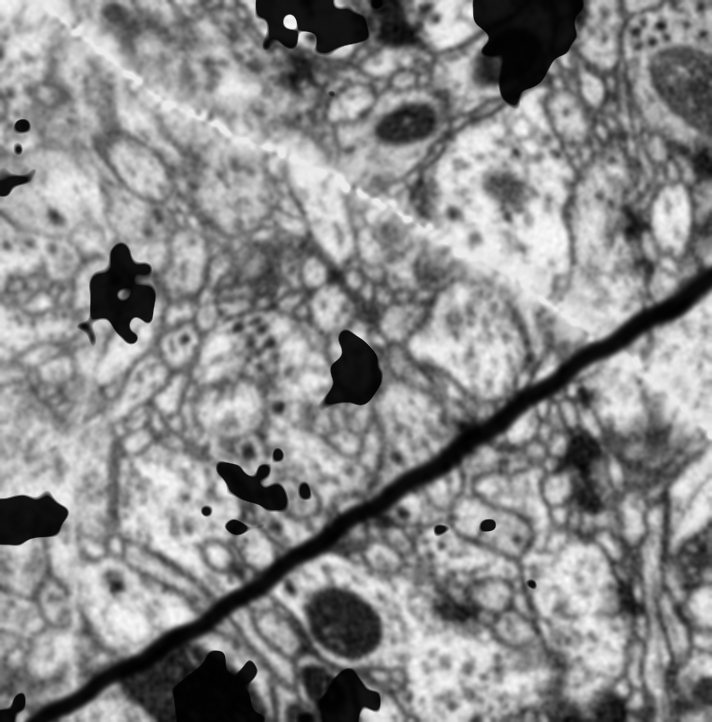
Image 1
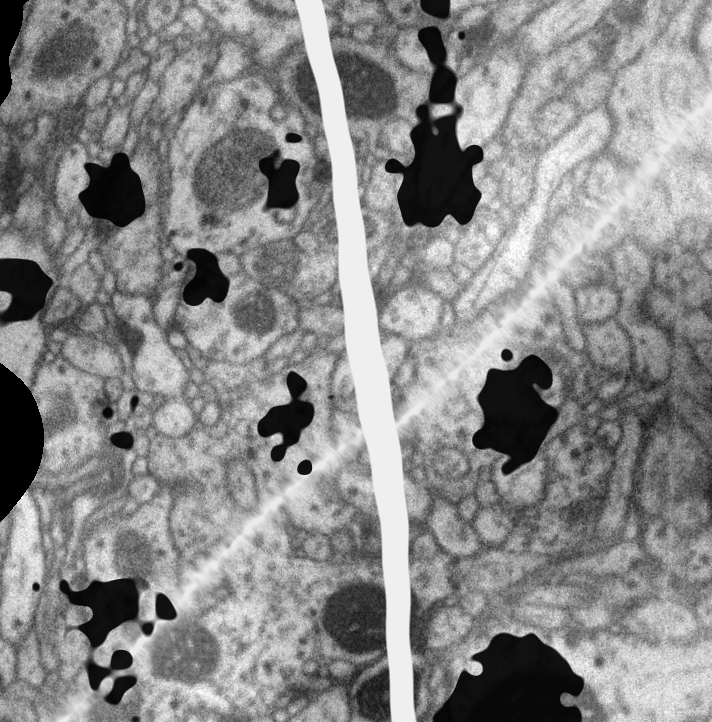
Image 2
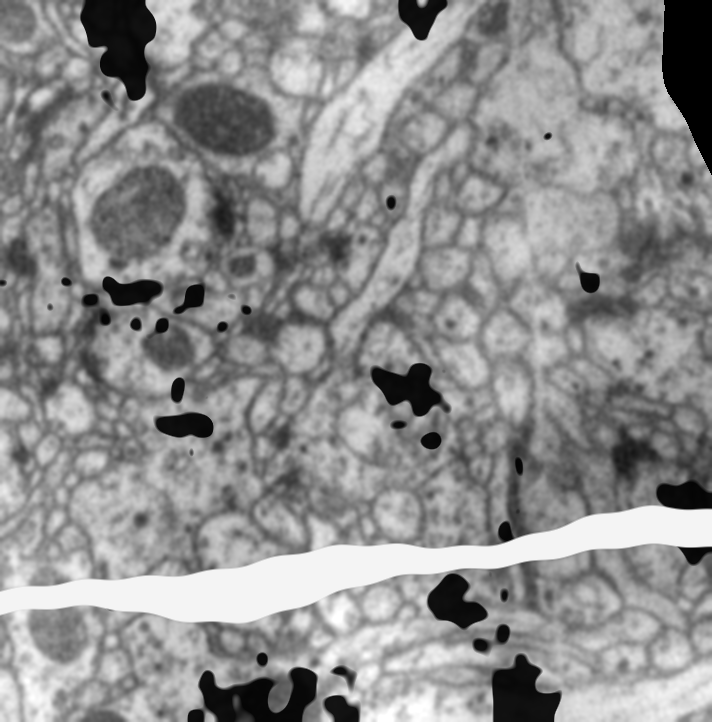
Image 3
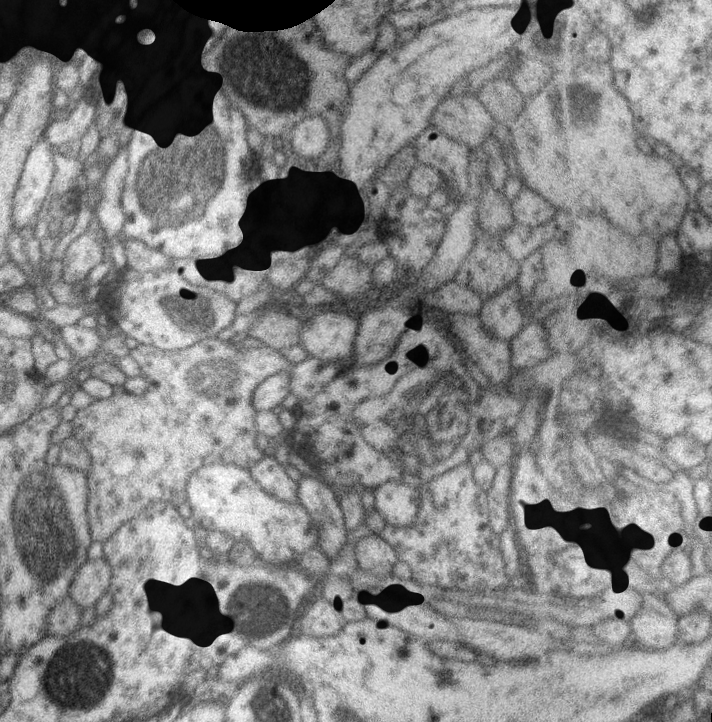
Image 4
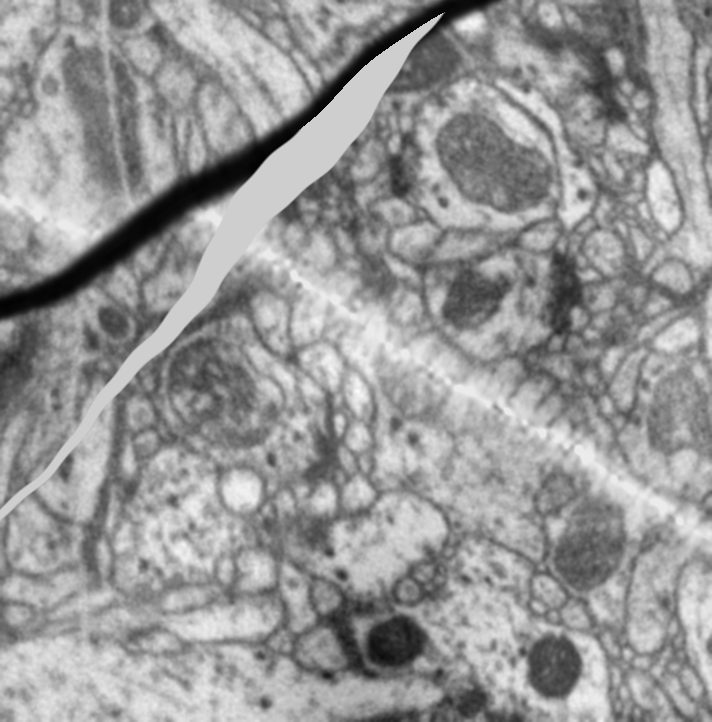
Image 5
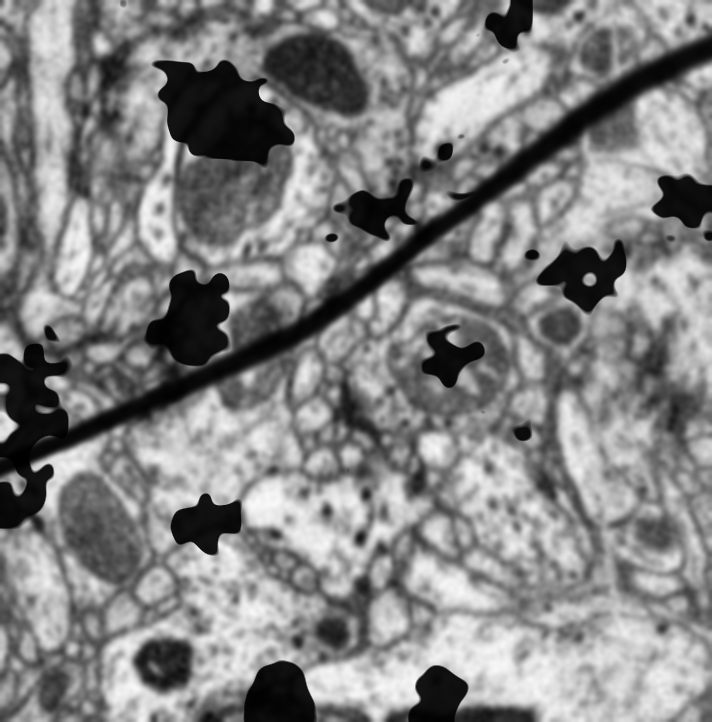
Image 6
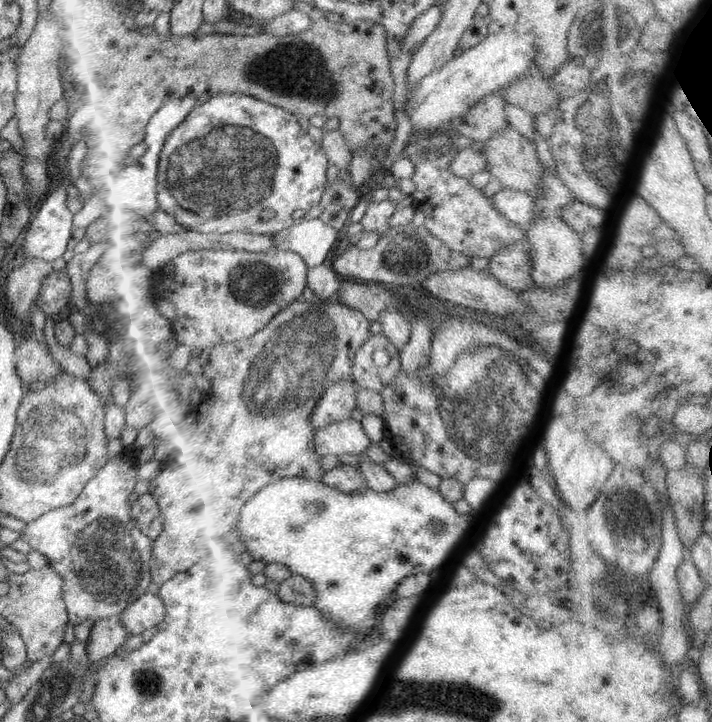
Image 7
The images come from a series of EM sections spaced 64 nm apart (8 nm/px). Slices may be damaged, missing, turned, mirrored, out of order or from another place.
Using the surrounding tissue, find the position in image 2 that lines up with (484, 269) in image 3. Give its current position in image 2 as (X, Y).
(627, 245)

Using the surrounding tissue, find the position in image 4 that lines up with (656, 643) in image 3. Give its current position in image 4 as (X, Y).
(644, 618)

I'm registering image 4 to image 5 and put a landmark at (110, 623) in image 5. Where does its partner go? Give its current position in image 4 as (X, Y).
(515, 640)

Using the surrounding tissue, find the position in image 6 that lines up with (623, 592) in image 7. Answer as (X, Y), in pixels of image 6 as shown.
(653, 587)

